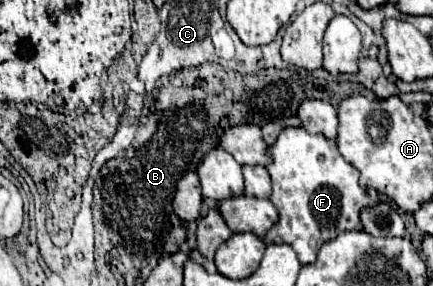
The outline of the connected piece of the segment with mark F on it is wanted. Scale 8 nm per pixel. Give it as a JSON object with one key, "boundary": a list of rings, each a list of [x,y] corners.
{"boundary":[[[286,127],[280,131],[274,145],[268,147],[268,155],[272,157],[272,163],[266,165],[266,171],[272,179],[272,195],[268,197],[272,205],[278,209],[278,223],[266,233],[264,243],[266,245],[290,245],[298,253],[298,261],[302,265],[310,265],[316,261],[316,253],[322,247],[322,243],[332,241],[336,235],[344,231],[360,231],[360,211],[366,205],[378,205],[380,197],[374,189],[362,189],[358,185],[358,171],[344,161],[340,155],[336,141],[326,139],[322,133],[308,133],[302,127]]]}

